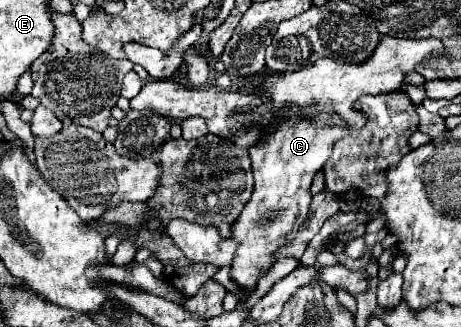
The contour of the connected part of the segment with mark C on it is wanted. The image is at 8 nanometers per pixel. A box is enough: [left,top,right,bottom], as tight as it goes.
[231,35,445,291]

